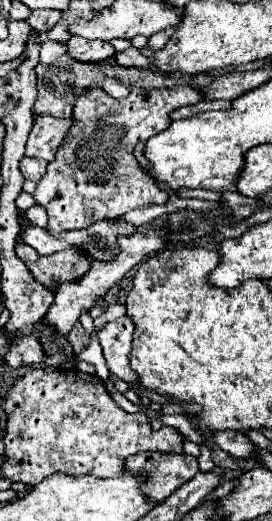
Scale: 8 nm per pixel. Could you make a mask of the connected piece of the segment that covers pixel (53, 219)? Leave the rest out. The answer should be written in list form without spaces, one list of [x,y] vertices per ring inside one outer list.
[[[98,85],[86,87],[74,103],[74,125],[34,191],[36,203],[48,211],[48,231],[58,235],[68,229],[84,229],[100,219],[116,219],[148,203],[166,203],[168,193],[160,191],[154,179],[142,171],[134,147],[164,131],[172,123],[172,111],[198,101],[202,101],[200,91],[192,91],[192,87],[130,87],[128,97],[122,99],[110,97]]]

